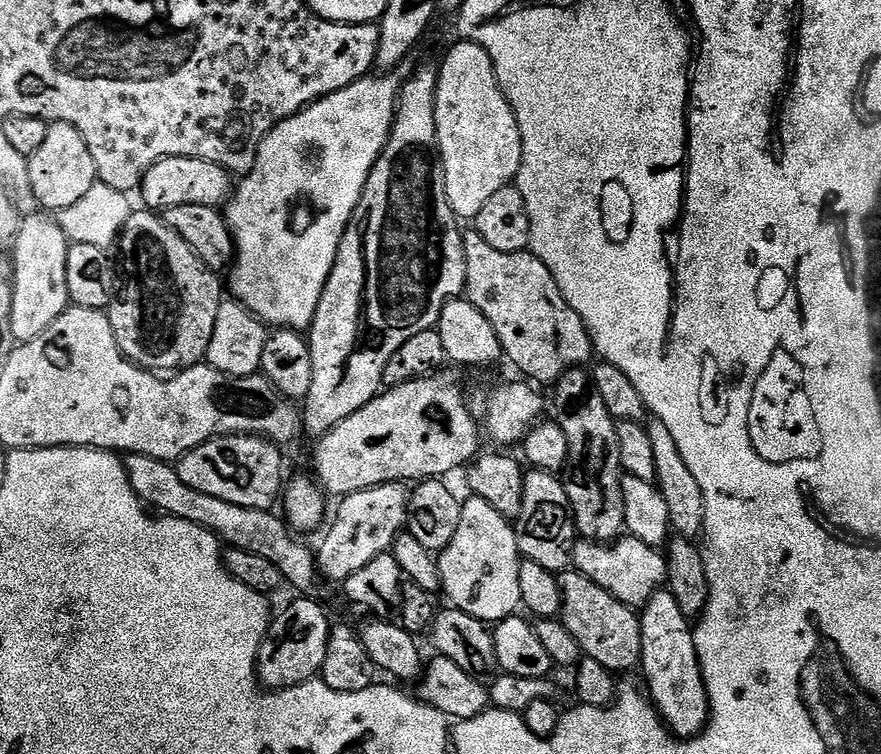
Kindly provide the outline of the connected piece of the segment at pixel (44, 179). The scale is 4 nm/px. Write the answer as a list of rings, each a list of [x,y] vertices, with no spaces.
[[[59,122],[49,123],[48,133],[42,141],[42,146],[34,150],[34,154],[28,157],[28,169],[30,170],[30,186],[36,199],[37,205],[44,210],[61,210],[73,206],[79,202],[90,191],[97,181],[94,158],[90,158],[90,146],[86,146],[86,138],[74,130],[74,126],[61,124]]]

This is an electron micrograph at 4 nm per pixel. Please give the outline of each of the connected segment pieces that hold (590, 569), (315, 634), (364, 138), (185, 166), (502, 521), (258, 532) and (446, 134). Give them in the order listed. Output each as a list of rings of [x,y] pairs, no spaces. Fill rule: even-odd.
[[[625,535],[615,542],[577,539],[576,548],[572,552],[572,564],[575,571],[590,578],[590,582],[598,582],[598,586],[602,586],[602,590],[614,594],[614,598],[618,598],[618,602],[622,602],[627,608],[633,610],[642,610],[650,602],[650,598],[656,592],[661,591],[668,582],[667,555],[661,549],[646,546],[646,542],[629,535]]]
[[[296,598],[293,604],[285,606],[281,612],[275,613],[274,619],[268,626],[266,638],[260,642],[260,652],[256,655],[256,678],[268,690],[293,688],[307,680],[319,677],[322,662],[326,662],[326,646],[330,642],[330,630],[333,621],[328,620],[328,614],[316,598]]]
[[[369,74],[358,82],[330,94],[326,98],[316,100],[308,107],[303,108],[298,114],[286,118],[256,149],[256,161],[252,171],[243,177],[244,180],[235,185],[230,199],[226,204],[226,219],[228,226],[232,230],[234,241],[234,263],[231,265],[230,273],[232,277],[226,280],[226,284],[232,287],[231,295],[245,304],[265,325],[275,326],[276,328],[294,328],[297,330],[311,329],[312,319],[318,310],[318,302],[322,298],[322,290],[332,273],[332,267],[336,261],[336,255],[340,249],[340,243],[344,237],[344,232],[348,224],[352,221],[354,210],[362,198],[362,190],[386,146],[386,142],[392,133],[392,123],[396,117],[396,100],[400,96],[401,77],[396,74]]]
[[[162,158],[144,171],[144,181],[138,192],[144,195],[145,209],[162,214],[174,206],[220,208],[229,199],[233,188],[234,180],[228,169],[214,162],[206,162],[202,158]]]
[[[469,495],[460,505],[458,531],[438,553],[440,592],[451,607],[495,626],[521,611],[522,589],[518,582],[521,554],[513,521],[507,520],[486,498]]]
[[[129,455],[124,460],[124,468],[128,471],[128,481],[134,494],[149,509],[157,508],[152,510],[173,520],[194,522],[194,526],[210,530],[210,534],[217,536],[228,548],[266,558],[266,562],[278,566],[281,581],[287,587],[289,584],[297,588],[300,594],[315,593],[312,591],[318,581],[317,553],[312,548],[308,549],[300,541],[303,539],[294,535],[283,515],[276,513],[275,516],[275,511],[266,508],[234,506],[234,502],[222,502],[222,498],[202,494],[202,490],[193,490],[191,486],[186,486],[186,482],[182,482],[182,478],[178,478],[175,467],[167,460]]]
[[[461,39],[438,64],[436,87],[436,147],[444,166],[446,198],[457,218],[464,222],[475,221],[476,215],[486,206],[486,201],[498,190],[509,187],[515,181],[522,166],[522,134],[518,130],[516,113],[512,111],[506,94],[498,86],[494,74],[494,62],[482,46]]]

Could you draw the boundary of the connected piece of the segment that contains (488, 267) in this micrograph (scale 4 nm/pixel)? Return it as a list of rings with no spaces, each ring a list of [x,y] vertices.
[[[468,230],[464,232],[464,253],[466,299],[490,318],[506,360],[524,375],[521,377],[537,385],[552,386],[570,369],[587,365],[587,360],[593,359],[588,327],[577,312],[570,310],[562,290],[558,290],[558,282],[531,251],[502,254],[475,230]]]

